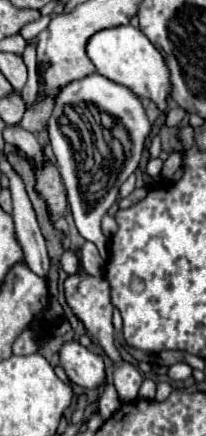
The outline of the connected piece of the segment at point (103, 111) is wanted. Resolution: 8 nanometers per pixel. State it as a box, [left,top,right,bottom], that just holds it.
[47,73,151,261]

